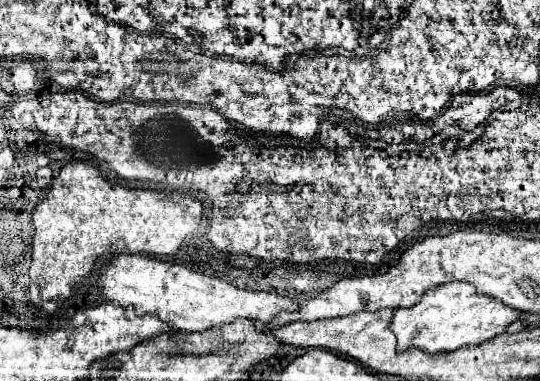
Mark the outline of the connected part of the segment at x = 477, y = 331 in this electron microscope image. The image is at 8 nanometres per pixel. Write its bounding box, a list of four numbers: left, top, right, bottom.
[390,282,518,354]

